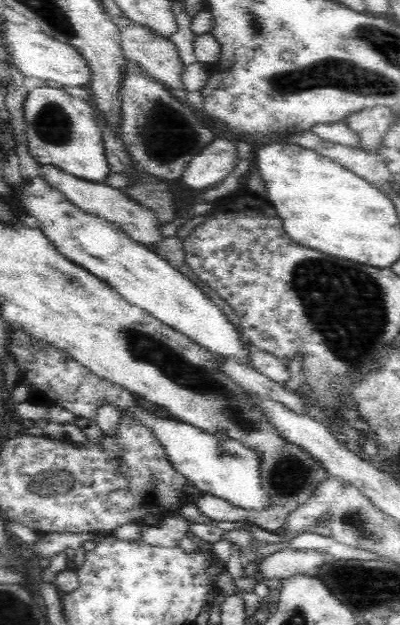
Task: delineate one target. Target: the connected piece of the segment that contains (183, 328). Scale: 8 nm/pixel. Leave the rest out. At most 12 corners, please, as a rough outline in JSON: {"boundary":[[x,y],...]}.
{"boundary":[[40,175],[20,203],[69,261],[195,343],[248,345],[192,279]]}

